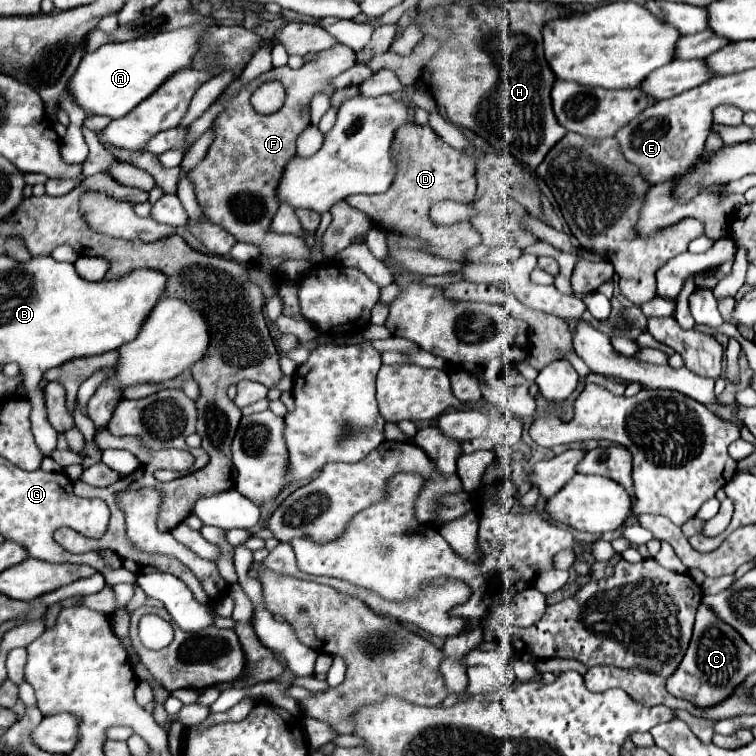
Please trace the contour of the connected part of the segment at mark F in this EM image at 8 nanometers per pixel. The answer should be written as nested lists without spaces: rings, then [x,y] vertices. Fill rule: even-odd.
[[[334,45],[318,55],[316,61],[304,63],[300,69],[278,67],[270,69],[246,87],[242,87],[224,105],[220,117],[214,119],[214,141],[198,167],[188,173],[196,187],[196,201],[204,215],[232,233],[238,241],[252,243],[264,257],[310,260],[310,248],[296,235],[280,235],[270,231],[270,223],[279,208],[276,190],[286,164],[296,154],[298,135],[310,125],[310,101],[316,93],[332,95],[332,79],[356,63],[356,53],[346,45]],[[282,79],[286,87],[286,103],[280,111],[260,115],[250,105],[250,95],[266,81]],[[244,195],[244,197],[238,197]]]

